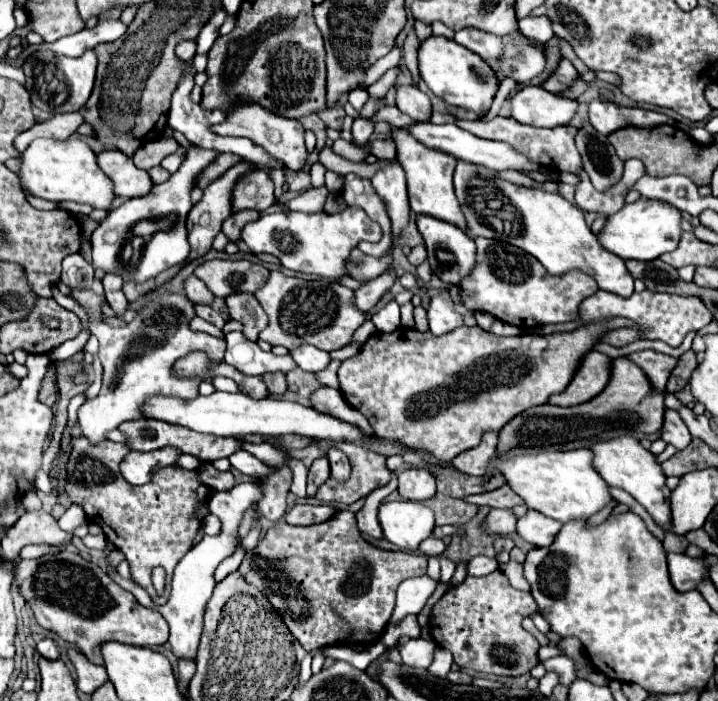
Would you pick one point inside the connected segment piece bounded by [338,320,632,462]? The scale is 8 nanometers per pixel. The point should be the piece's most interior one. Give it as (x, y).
(436, 393)

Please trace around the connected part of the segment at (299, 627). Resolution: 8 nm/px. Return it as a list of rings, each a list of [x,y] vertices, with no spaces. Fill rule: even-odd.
[[[336,510],[328,522],[312,526],[290,526],[280,520],[266,532],[254,550],[246,552],[238,572],[248,584],[266,588],[266,598],[304,650],[348,642],[368,648],[380,638],[384,626],[388,624],[390,610],[394,610],[398,584],[402,580],[426,574],[427,563],[428,559],[423,555],[382,550],[368,544],[356,526],[354,514],[348,510]]]

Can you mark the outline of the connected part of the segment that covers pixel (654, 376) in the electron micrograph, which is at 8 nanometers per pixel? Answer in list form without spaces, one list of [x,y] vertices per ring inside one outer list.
[[[654,350],[634,352],[628,358],[632,358],[632,362],[642,368],[642,372],[646,374],[654,392],[662,392],[666,388],[668,370],[672,370],[672,366],[676,364],[676,358],[666,356],[666,354],[658,354]]]

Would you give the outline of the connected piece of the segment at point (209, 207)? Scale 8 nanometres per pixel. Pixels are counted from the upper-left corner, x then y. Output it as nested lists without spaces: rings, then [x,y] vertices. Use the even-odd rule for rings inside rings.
[[[238,162],[236,166],[232,166],[232,170],[228,170],[226,174],[222,174],[222,178],[218,178],[218,182],[212,182],[206,190],[204,190],[204,196],[198,204],[192,206],[190,214],[188,214],[188,222],[186,222],[186,228],[188,228],[188,240],[190,240],[190,256],[188,256],[188,262],[194,260],[194,258],[200,258],[200,256],[206,256],[212,248],[212,240],[214,236],[220,232],[220,226],[222,226],[222,220],[228,218],[230,214],[230,208],[232,208],[232,190],[236,186],[236,182],[248,174],[256,170],[254,164],[248,164],[248,162]]]

